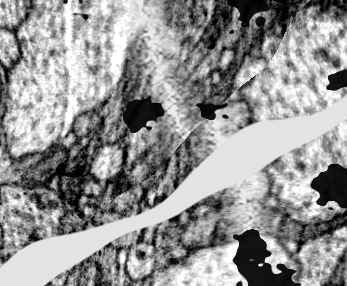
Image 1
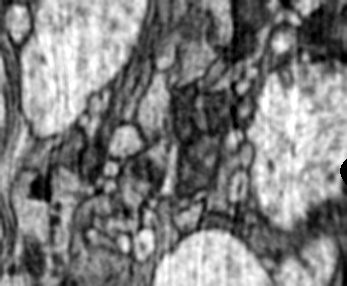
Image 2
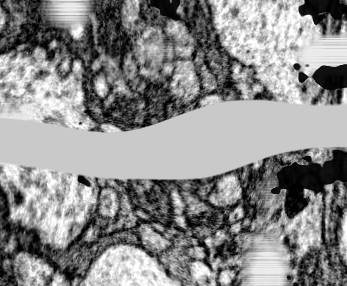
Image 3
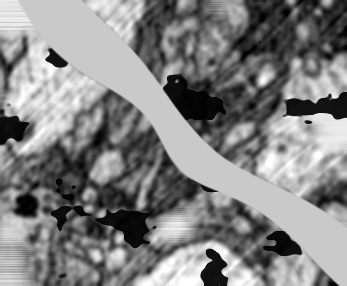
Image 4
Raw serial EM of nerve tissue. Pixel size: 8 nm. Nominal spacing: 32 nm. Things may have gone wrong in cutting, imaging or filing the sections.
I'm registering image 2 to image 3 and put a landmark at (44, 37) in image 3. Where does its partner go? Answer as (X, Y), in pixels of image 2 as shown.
(316, 52)

